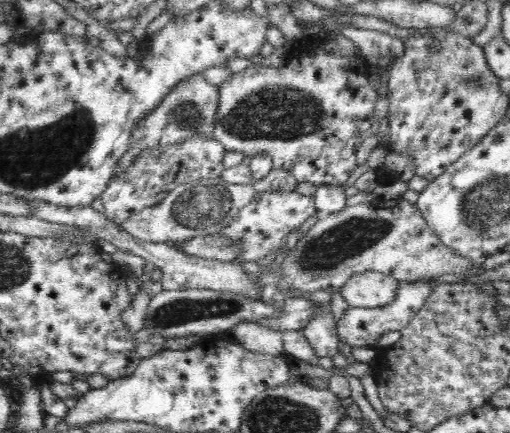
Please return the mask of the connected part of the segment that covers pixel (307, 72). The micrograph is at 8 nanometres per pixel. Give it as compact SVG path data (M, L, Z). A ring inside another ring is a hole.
M331 33L317 35L302 35L295 43L285 47L287 55L279 59L279 63L254 63L247 69L234 73L225 79L218 88L216 99L216 112L212 119L212 136L224 147L224 151L239 151L244 156L255 158L255 155L265 154L273 161L273 170L289 171L299 183L313 183L317 188L322 186L343 186L354 172L358 164L356 162L357 150L365 137L373 136L377 131L377 125L373 121L375 103L378 93L373 89L367 78L371 75L374 62L364 58L359 51L343 51L343 47L331 47Z

